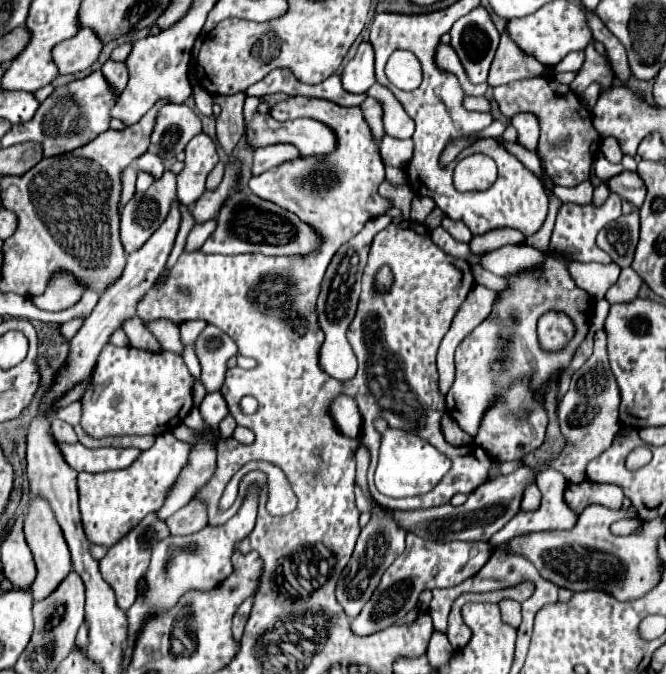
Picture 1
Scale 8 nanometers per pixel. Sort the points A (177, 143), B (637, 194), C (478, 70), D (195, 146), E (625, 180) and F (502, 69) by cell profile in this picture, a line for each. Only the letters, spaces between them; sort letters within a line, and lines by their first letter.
A
B E
C
D
F

